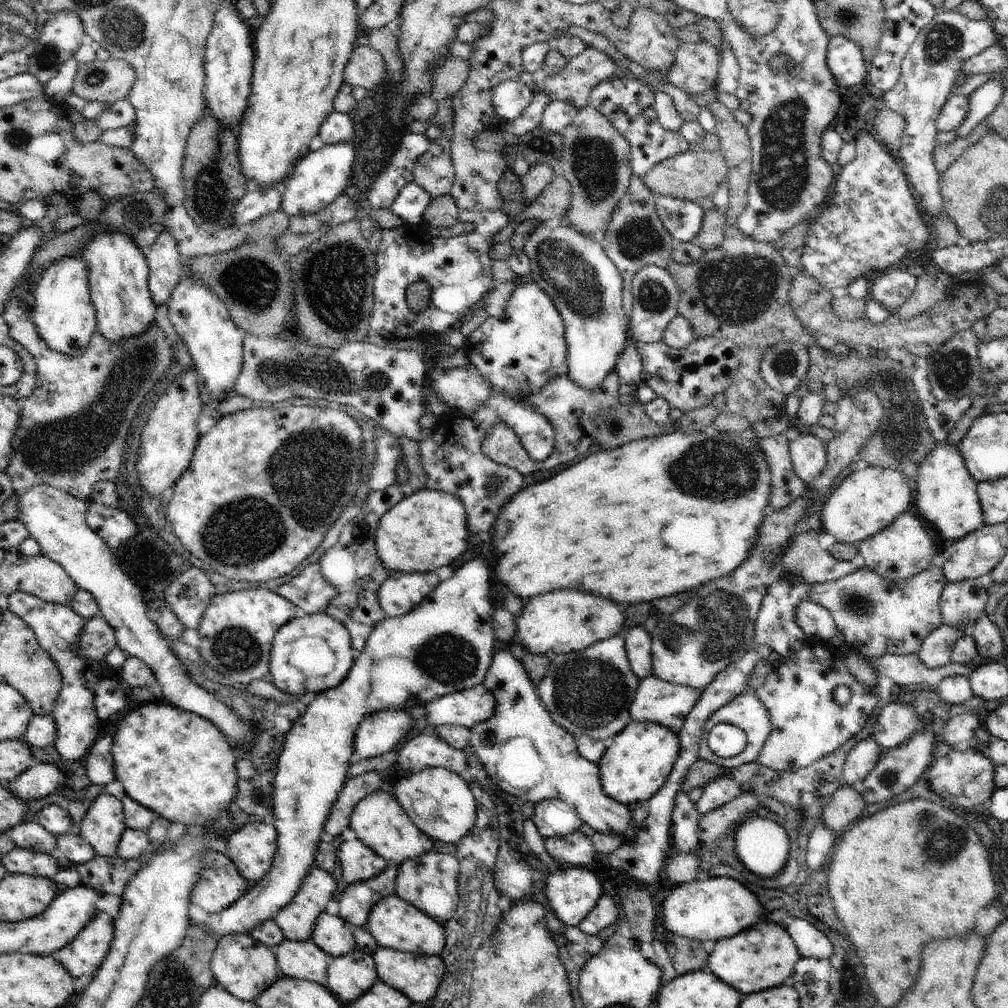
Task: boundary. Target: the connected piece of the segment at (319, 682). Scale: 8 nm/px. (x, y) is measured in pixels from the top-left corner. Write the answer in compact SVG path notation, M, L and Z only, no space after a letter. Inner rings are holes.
M327 613L292 618L276 632L270 652L269 680L290 695L307 695L337 688L354 666L348 628Z

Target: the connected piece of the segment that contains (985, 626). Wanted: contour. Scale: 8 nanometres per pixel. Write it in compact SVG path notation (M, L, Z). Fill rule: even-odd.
M982 613L979 620L970 626L970 634L976 642L978 660L991 661L1003 658L1005 646L1002 634L991 616Z

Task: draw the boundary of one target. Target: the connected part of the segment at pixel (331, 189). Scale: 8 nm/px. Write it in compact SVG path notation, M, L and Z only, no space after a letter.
M342 140L338 144L325 145L300 159L292 176L282 185L281 210L290 217L307 216L324 210L344 190L352 186L352 165L355 160L353 140Z

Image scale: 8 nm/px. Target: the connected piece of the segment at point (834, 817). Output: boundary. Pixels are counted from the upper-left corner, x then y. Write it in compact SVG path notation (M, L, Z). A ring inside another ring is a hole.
M842 782L823 808L822 820L840 834L846 824L851 826L860 819L866 805L859 786Z

